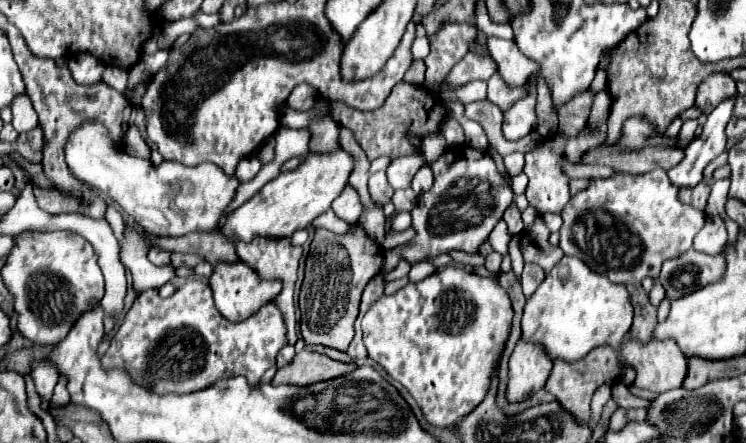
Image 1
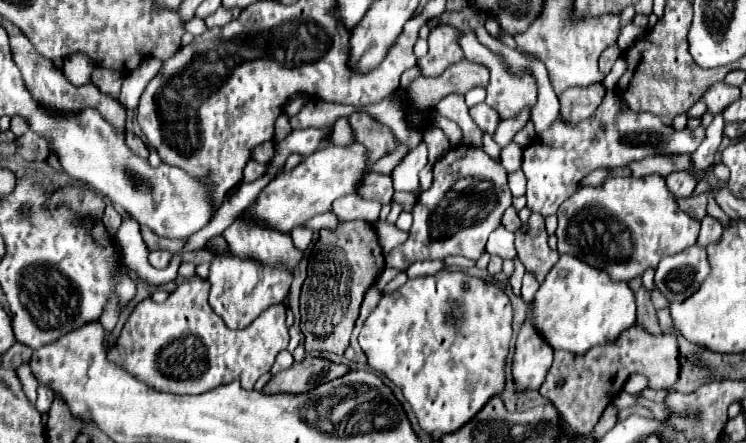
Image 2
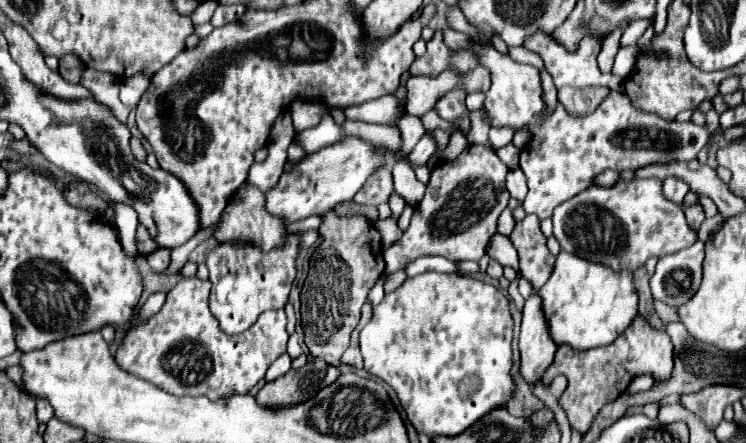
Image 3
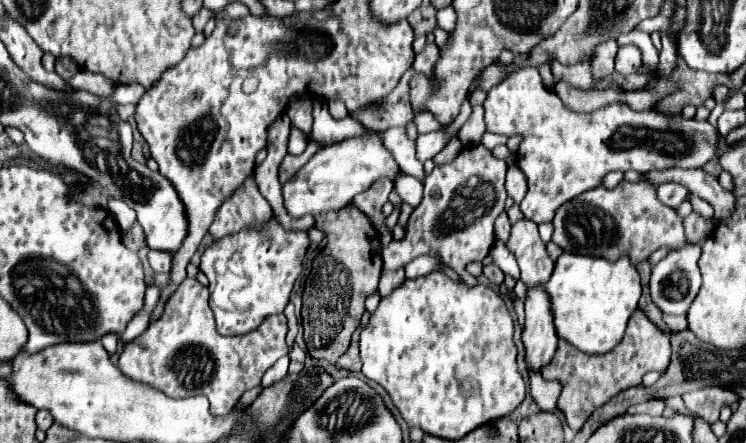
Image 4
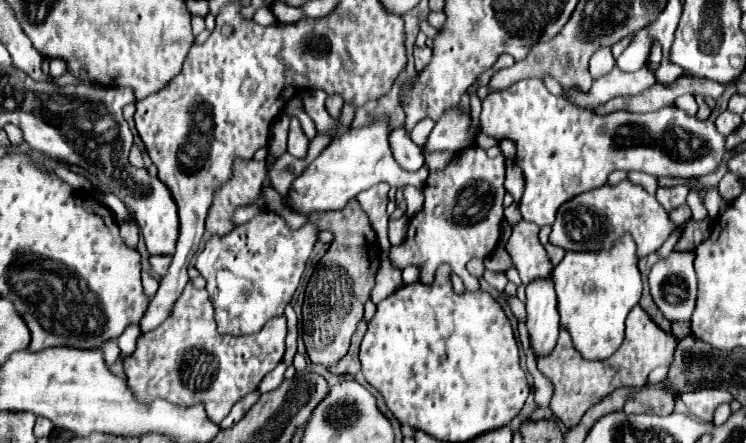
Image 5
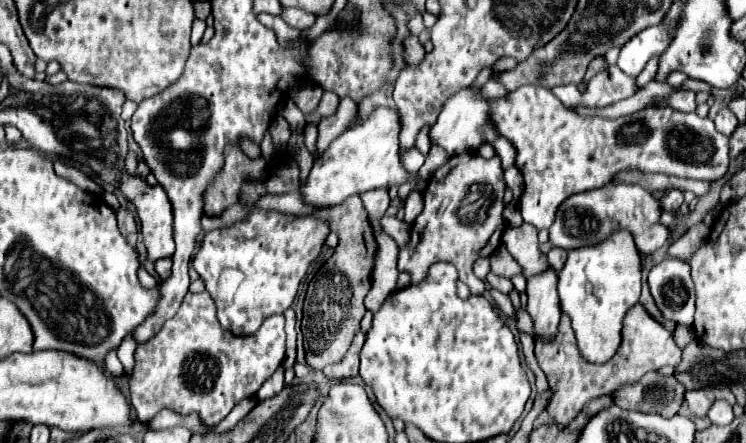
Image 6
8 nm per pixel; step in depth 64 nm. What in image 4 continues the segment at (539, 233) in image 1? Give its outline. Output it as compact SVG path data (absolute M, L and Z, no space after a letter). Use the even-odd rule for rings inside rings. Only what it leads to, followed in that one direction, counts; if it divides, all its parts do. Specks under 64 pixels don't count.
M522 218L520 222L512 224L510 238L506 246L516 254L522 282L526 286L544 286L554 270L554 262L548 256L546 244L538 234L536 222Z

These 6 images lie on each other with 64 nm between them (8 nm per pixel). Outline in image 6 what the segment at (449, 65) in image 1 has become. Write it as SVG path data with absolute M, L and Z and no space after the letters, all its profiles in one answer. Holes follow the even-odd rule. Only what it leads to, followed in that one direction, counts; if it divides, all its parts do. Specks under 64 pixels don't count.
M406 38L406 40L404 40L404 46L406 46L406 60L408 60L408 64L414 66L414 64L420 64L420 62L424 60L426 50L422 48L420 42Z

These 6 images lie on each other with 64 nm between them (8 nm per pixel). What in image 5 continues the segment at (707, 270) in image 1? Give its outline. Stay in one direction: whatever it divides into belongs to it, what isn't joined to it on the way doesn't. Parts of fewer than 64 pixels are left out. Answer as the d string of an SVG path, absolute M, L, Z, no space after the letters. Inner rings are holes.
M674 250L666 260L656 262L650 270L648 282L650 282L650 294L656 306L662 310L662 314L668 320L690 320L690 314L694 310L696 292L698 292L698 280L694 272L694 250L692 252Z

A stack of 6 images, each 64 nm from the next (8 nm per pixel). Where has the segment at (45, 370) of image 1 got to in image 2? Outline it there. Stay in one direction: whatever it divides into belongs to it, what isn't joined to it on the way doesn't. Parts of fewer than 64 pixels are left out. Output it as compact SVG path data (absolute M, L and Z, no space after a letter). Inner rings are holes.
M40 384L38 386L38 402L36 402L36 408L38 408L38 412L48 412L48 408L50 408L50 404L52 404L52 398L54 398L54 394L52 394L52 390L50 388L44 388L44 384Z

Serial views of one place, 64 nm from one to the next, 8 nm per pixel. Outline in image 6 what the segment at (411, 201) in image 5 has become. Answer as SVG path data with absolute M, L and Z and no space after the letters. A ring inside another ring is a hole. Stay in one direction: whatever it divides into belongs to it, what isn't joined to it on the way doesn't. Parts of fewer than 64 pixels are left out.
M412 190L412 192L408 194L406 202L404 202L404 210L406 210L404 220L406 220L408 224L412 224L412 222L416 220L416 216L422 212L422 194L416 192L416 190Z

